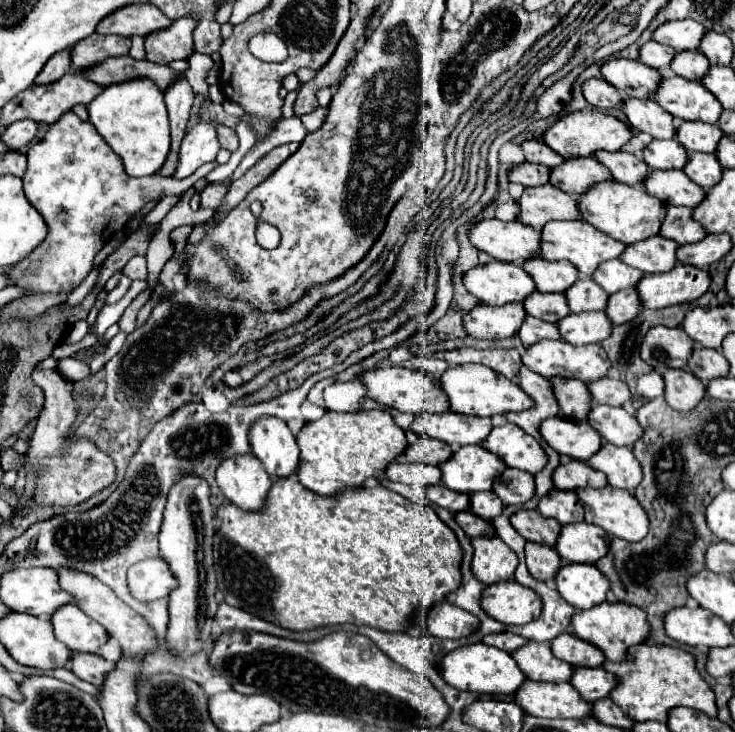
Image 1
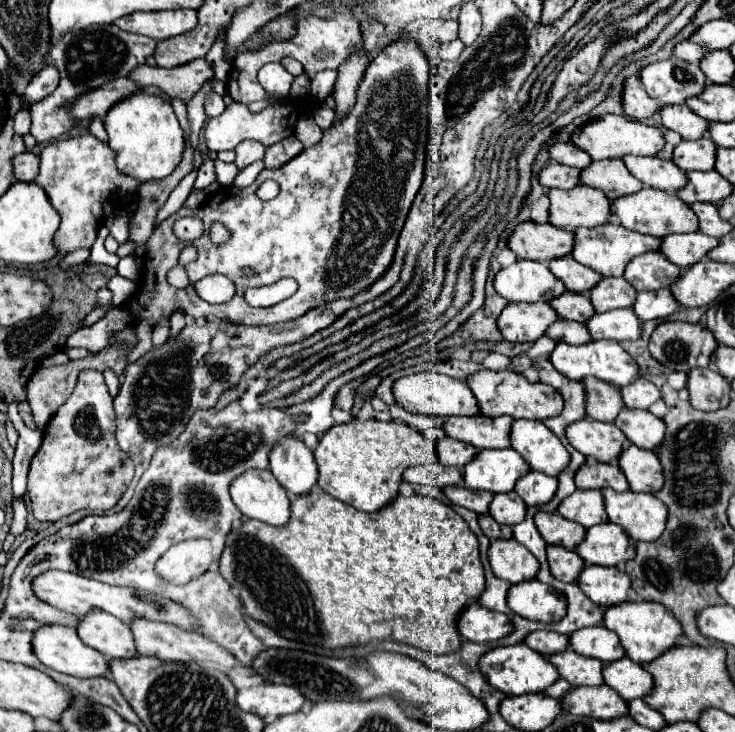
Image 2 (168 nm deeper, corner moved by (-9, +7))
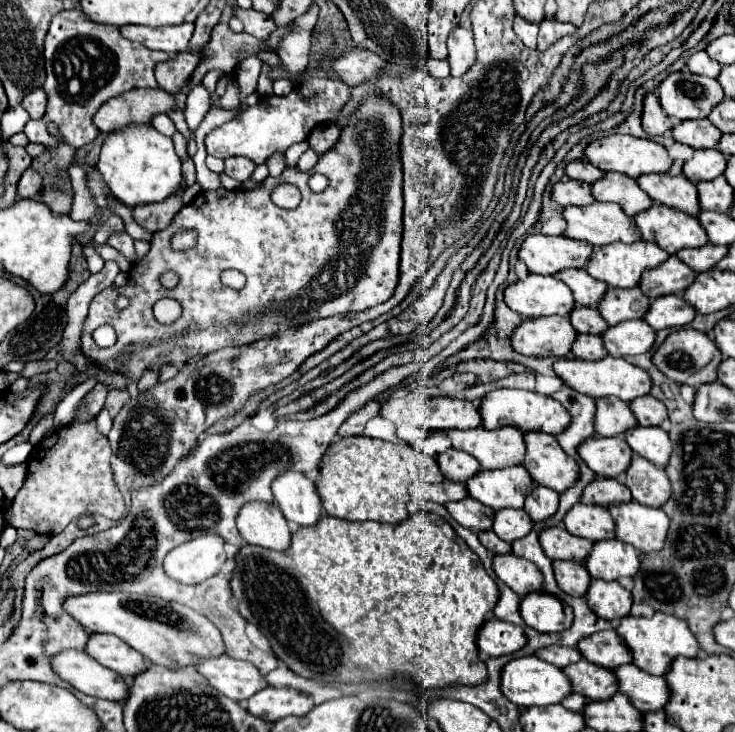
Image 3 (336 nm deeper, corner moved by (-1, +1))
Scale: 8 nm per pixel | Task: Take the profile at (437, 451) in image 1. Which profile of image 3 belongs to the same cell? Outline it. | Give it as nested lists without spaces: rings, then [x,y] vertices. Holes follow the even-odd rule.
[[[448,449],[446,453],[442,453],[438,457],[438,465],[446,479],[458,481],[458,483],[466,483],[472,475],[480,471],[478,461],[472,455],[458,449]]]

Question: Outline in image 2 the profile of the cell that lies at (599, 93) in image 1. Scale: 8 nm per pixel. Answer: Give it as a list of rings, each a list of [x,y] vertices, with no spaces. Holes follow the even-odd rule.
[[[626,77],[622,91],[622,107],[628,117],[638,121],[644,121],[646,117],[654,115],[660,109],[660,105],[648,97],[638,77]]]

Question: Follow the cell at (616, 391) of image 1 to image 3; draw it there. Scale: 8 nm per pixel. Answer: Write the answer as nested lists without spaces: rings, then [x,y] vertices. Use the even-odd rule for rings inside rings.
[[[644,395],[630,403],[630,409],[634,411],[636,419],[644,427],[656,427],[662,425],[668,419],[668,409],[662,401],[658,401],[652,395]]]

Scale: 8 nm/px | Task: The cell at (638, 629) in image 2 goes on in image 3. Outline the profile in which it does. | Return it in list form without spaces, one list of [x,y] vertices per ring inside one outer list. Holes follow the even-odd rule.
[[[654,613],[650,619],[630,615],[618,623],[616,631],[632,649],[634,665],[638,665],[642,671],[650,675],[666,675],[676,657],[698,657],[700,653],[700,645],[692,635],[688,623],[684,623],[684,619],[678,619],[674,615]]]

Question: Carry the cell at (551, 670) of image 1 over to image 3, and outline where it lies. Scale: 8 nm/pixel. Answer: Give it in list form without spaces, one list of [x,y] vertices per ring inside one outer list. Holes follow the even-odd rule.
[[[586,659],[564,669],[570,677],[576,693],[582,693],[588,701],[604,701],[618,693],[618,679],[612,669],[604,669]]]

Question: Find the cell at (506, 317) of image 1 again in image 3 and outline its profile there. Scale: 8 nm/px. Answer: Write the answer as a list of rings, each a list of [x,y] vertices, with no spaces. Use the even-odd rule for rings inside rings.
[[[536,317],[516,327],[512,347],[528,357],[566,357],[576,335],[568,317]]]

